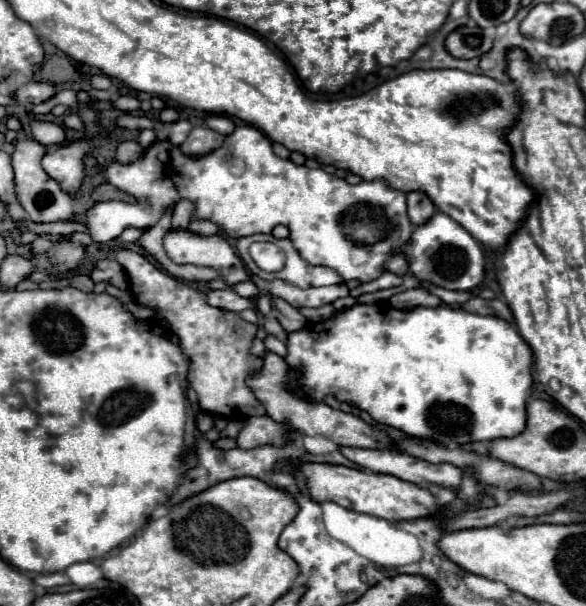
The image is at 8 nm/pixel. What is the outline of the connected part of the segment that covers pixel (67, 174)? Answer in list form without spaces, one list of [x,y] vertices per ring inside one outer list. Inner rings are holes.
[[[83,141],[65,143],[53,147],[41,161],[43,169],[69,193],[73,195],[83,181],[83,155],[89,151],[89,145]]]

